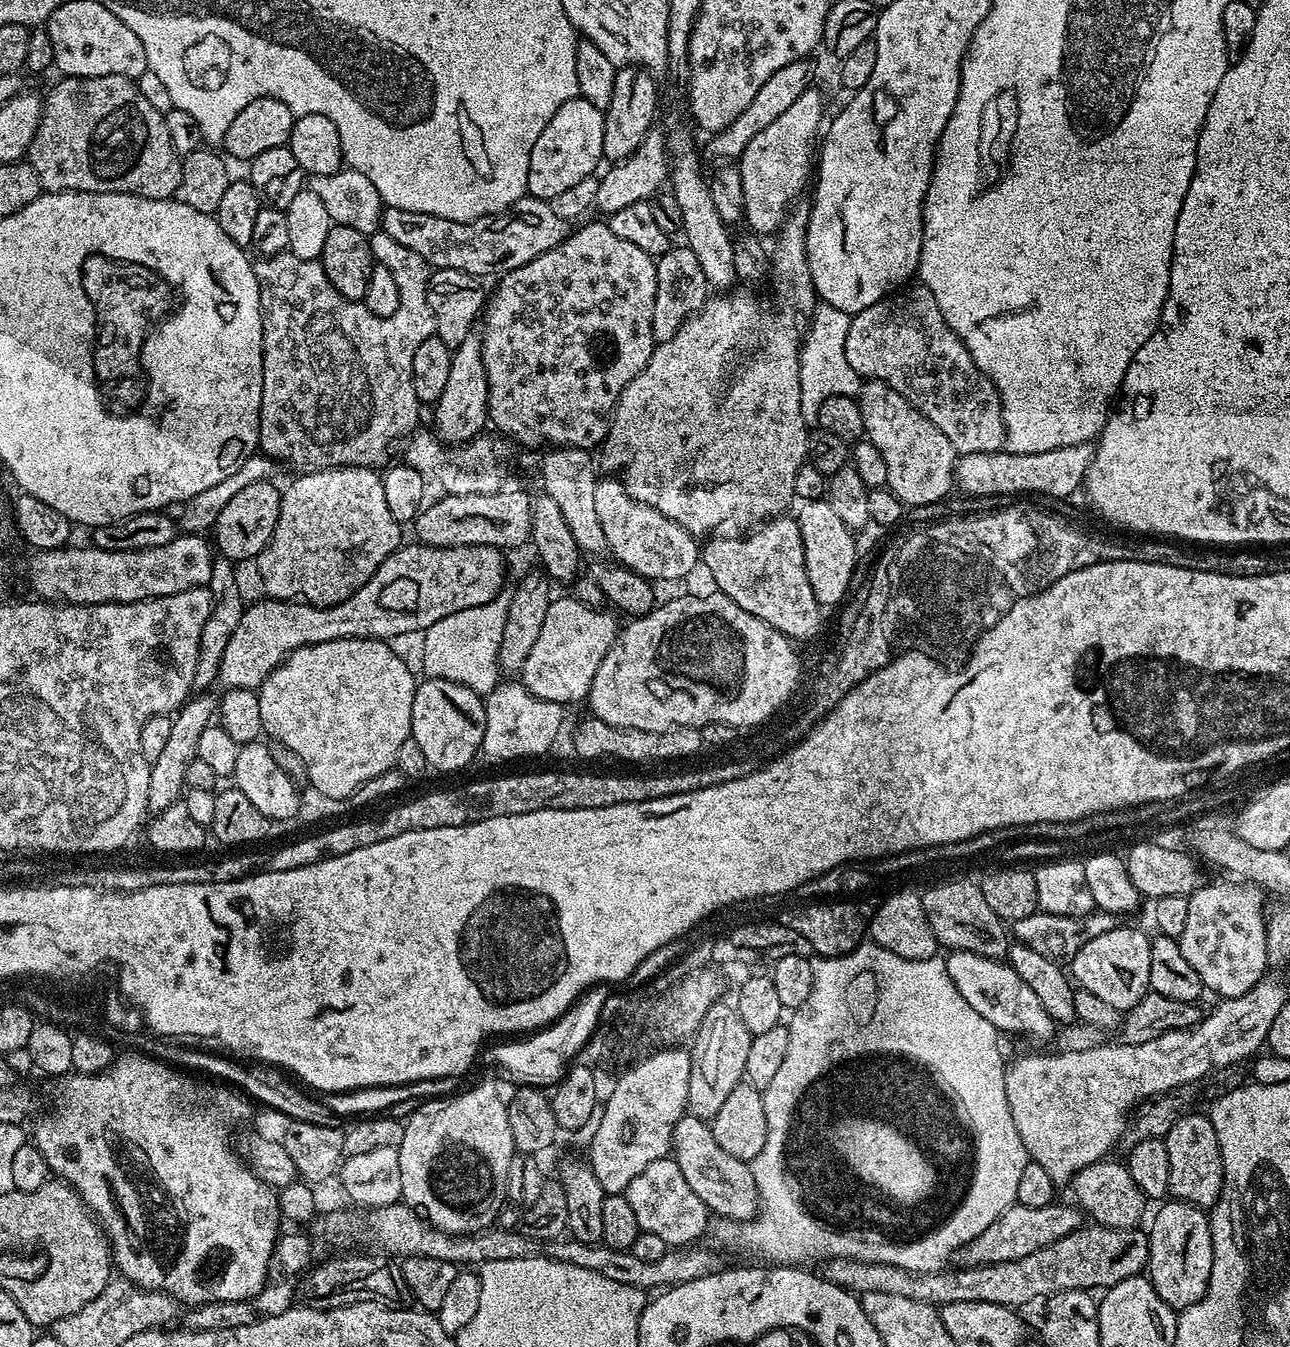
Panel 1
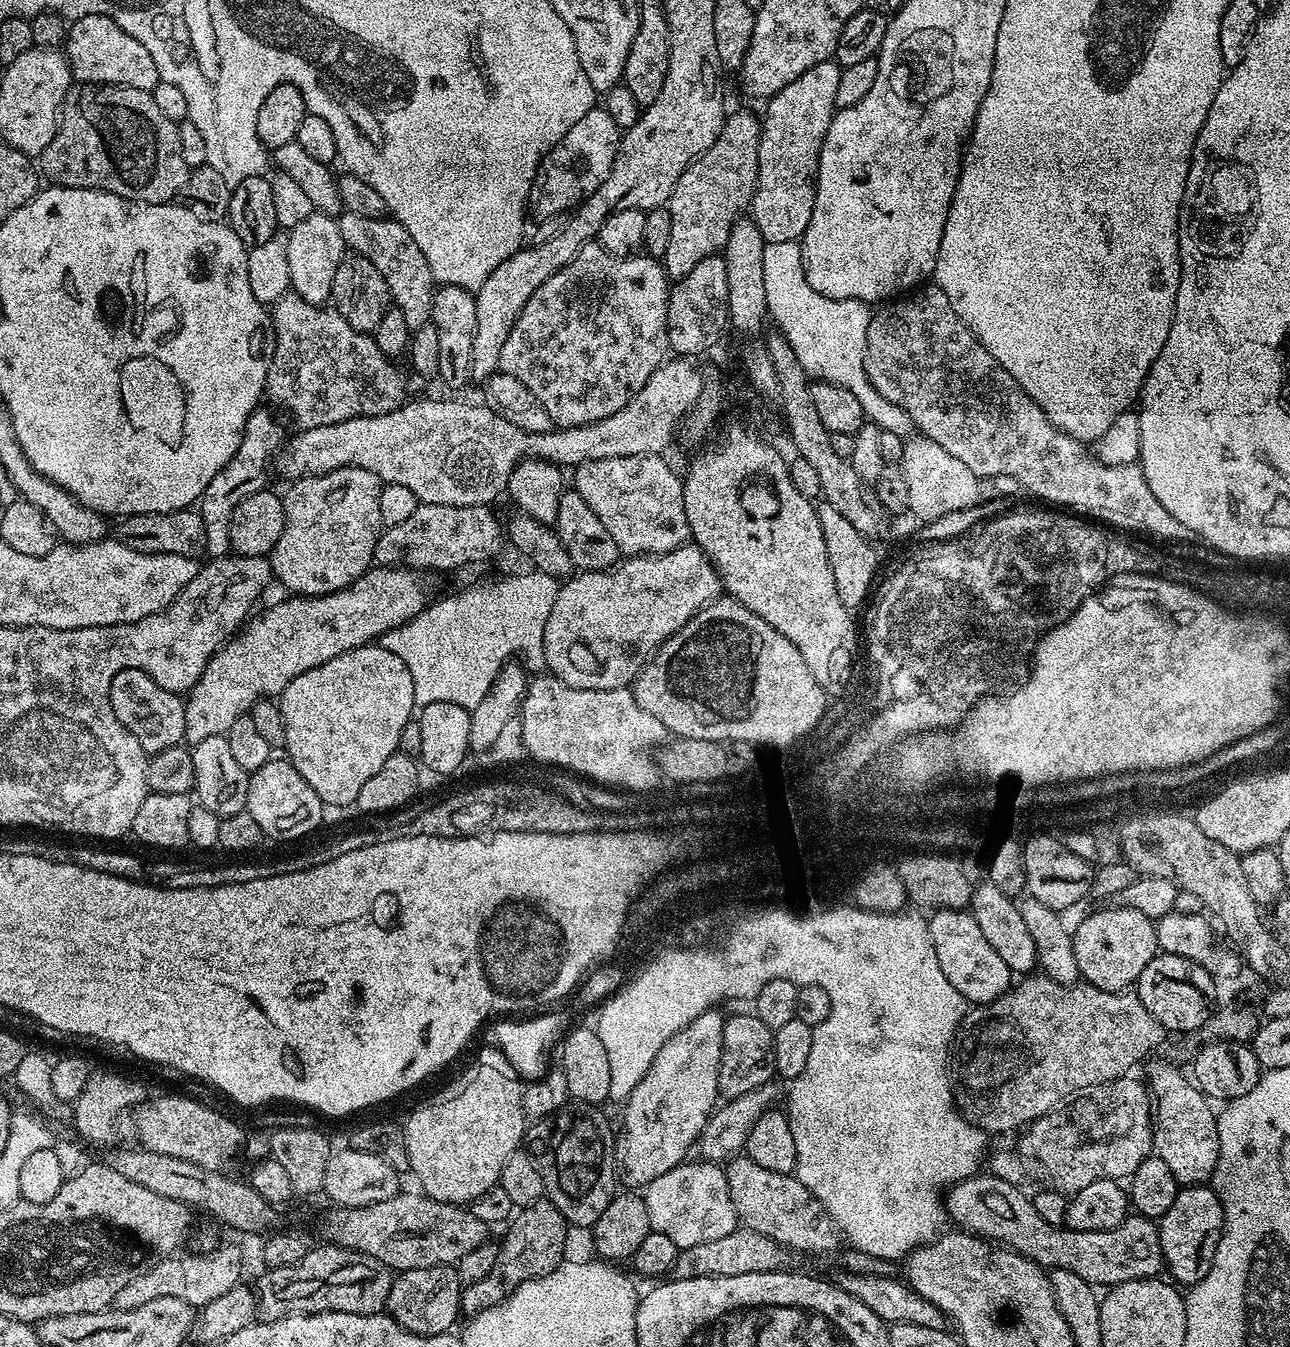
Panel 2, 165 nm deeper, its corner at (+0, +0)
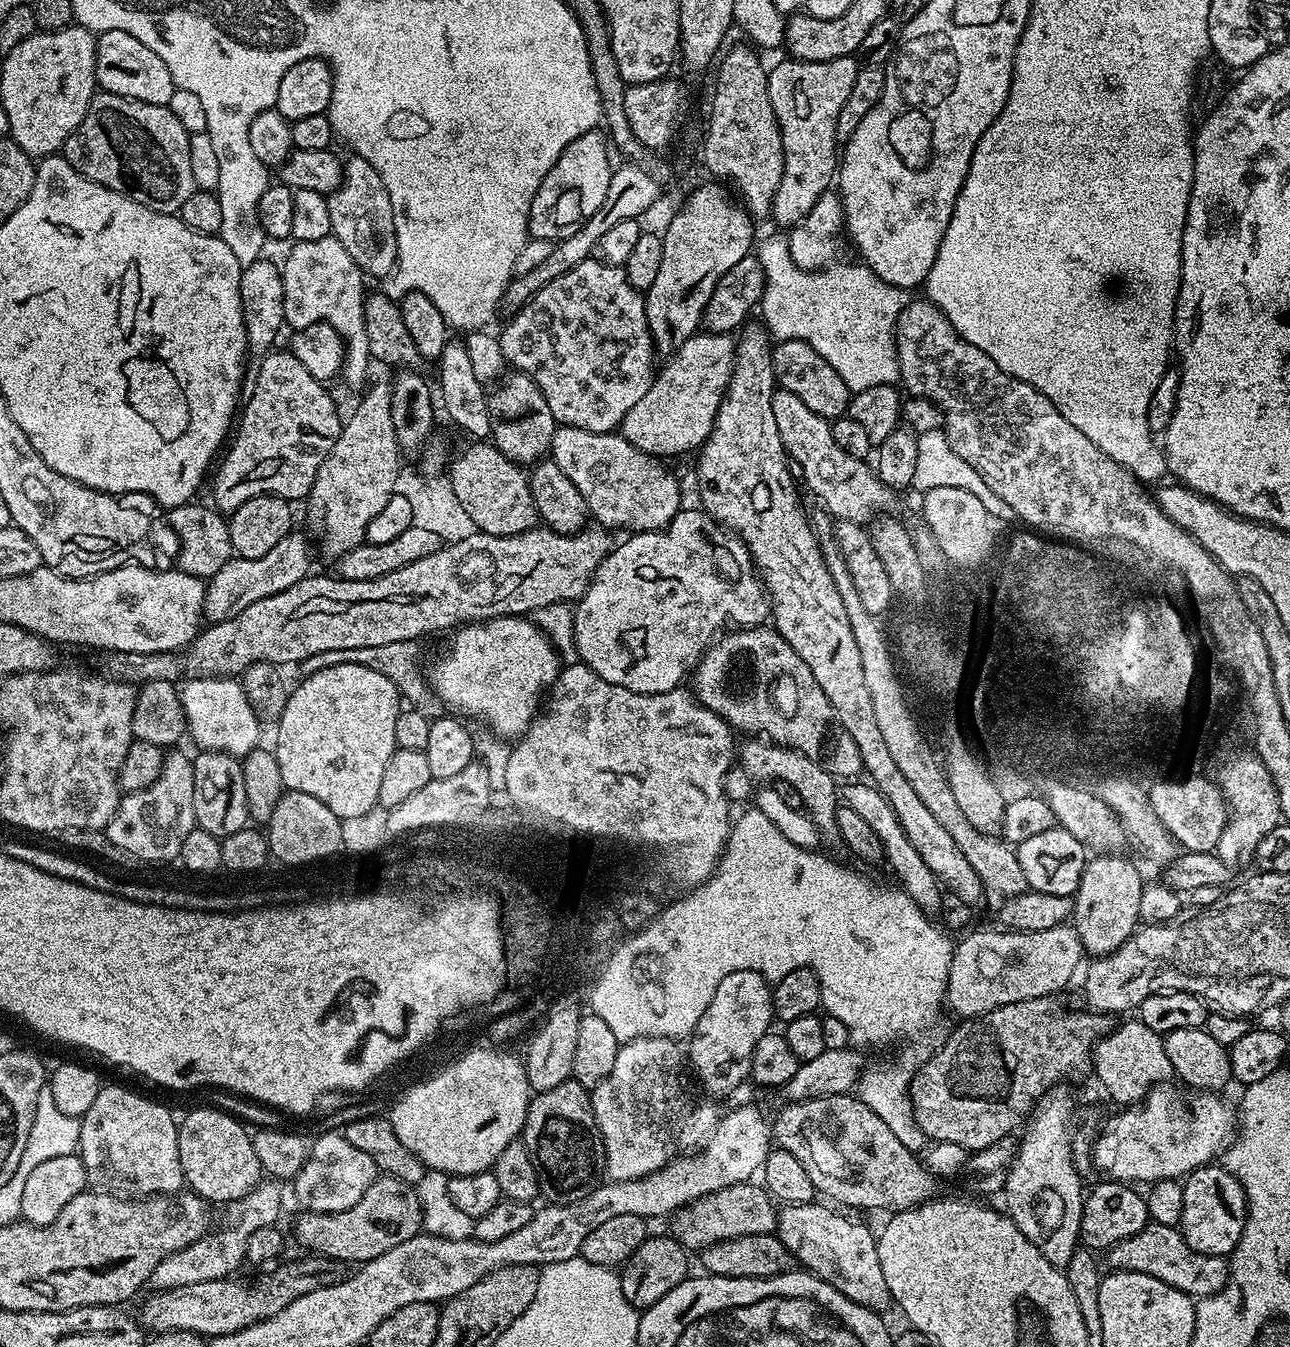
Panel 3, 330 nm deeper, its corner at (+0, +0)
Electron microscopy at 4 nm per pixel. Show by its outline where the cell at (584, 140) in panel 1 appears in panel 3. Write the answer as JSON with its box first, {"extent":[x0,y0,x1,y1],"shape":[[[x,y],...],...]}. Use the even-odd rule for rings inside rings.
{"extent":[528,130,614,242],"shape":[[[600,130],[574,138],[574,142],[562,150],[550,174],[542,178],[538,194],[534,194],[528,215],[528,235],[531,239],[559,242],[570,238],[570,234],[579,230],[592,217],[594,210],[602,206],[614,171],[614,163],[608,157],[608,152],[610,153],[609,141]]]}

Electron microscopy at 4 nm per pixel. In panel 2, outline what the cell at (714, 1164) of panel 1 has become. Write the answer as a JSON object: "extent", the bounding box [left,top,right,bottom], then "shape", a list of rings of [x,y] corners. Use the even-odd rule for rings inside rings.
{"extent":[726,1154,842,1254],"shape":[[[746,1154],[727,1161],[726,1171],[730,1202],[734,1202],[734,1210],[743,1227],[766,1234],[766,1238],[796,1254],[832,1252],[842,1244],[841,1233],[837,1232],[836,1223],[828,1216],[828,1211],[816,1201],[806,1186],[802,1186],[795,1174],[766,1170]]]}

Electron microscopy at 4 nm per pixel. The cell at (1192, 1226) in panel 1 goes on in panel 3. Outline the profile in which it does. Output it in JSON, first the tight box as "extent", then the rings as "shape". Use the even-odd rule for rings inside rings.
{"extent":[1178,1162,1248,1257],"shape":[[[1213,1162],[1188,1173],[1183,1185],[1183,1212],[1178,1227],[1186,1242],[1190,1242],[1198,1254],[1231,1257],[1238,1246],[1238,1238],[1242,1238],[1248,1217],[1248,1199],[1240,1180],[1234,1178],[1227,1168]]]}

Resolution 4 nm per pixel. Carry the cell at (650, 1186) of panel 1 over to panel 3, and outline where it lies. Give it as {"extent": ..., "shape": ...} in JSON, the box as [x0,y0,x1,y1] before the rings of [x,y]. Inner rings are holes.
{"extent":[670,1182,777,1250],"shape":[[[756,1182],[735,1184],[726,1186],[714,1194],[706,1194],[673,1212],[670,1217],[670,1234],[685,1250],[703,1250],[714,1242],[746,1234],[775,1233],[777,1215],[777,1205],[767,1188]]]}

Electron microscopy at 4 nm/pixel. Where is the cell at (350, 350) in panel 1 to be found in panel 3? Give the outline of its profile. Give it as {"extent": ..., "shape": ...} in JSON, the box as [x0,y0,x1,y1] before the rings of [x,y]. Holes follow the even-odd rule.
{"extent":[328,154,396,276],"shape":[[[355,154],[349,157],[344,160],[342,186],[328,197],[332,235],[346,247],[346,252],[362,272],[370,276],[389,275],[396,266],[394,210],[390,206],[390,194],[386,194],[378,170],[374,170],[366,158]]]}

